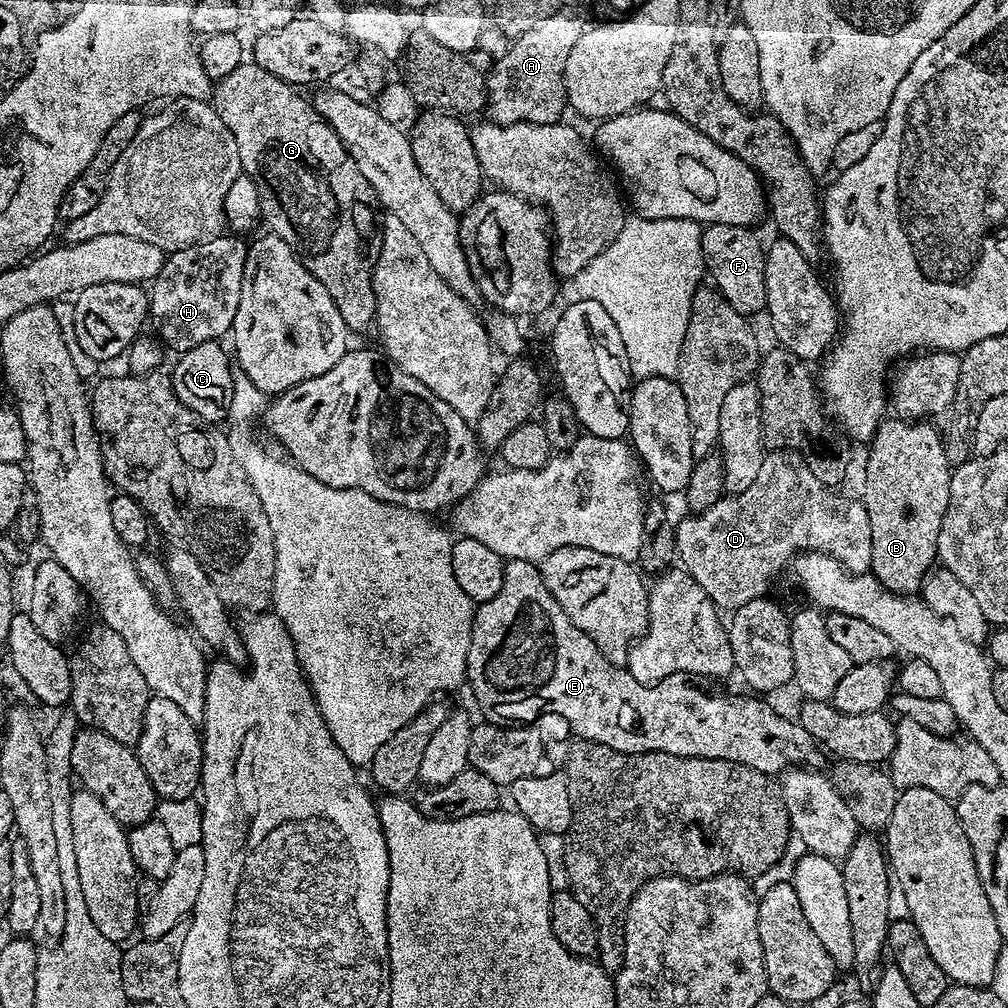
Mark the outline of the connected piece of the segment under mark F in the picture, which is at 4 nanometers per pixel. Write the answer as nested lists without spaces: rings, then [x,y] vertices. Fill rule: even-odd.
[[[710,224],[701,231],[700,245],[704,255],[707,275],[712,276],[711,283],[716,291],[746,318],[752,318],[755,312],[763,313],[768,306],[766,282],[764,281],[765,245],[760,245],[758,237],[748,226],[730,226],[729,224]]]

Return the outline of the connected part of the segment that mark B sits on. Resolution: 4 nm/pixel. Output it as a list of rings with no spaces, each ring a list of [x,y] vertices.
[[[888,418],[881,421],[868,444],[860,501],[870,519],[870,572],[884,588],[897,594],[916,594],[923,589],[938,560],[938,533],[950,500],[952,465],[946,458],[941,433],[938,434],[930,425],[928,422]]]

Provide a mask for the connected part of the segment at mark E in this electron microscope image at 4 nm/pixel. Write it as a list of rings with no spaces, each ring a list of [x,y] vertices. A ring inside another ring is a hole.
[[[530,560],[507,561],[504,565],[502,590],[498,590],[498,594],[494,594],[494,598],[490,598],[490,602],[481,604],[475,609],[472,617],[472,633],[470,634],[468,675],[466,680],[469,685],[472,683],[472,692],[476,695],[476,704],[488,715],[485,717],[489,721],[531,722],[537,720],[546,712],[558,714],[562,718],[566,718],[569,729],[579,739],[598,742],[602,746],[610,746],[619,752],[665,752],[666,754],[674,754],[675,756],[693,756],[694,758],[706,758],[707,760],[738,762],[742,766],[750,766],[754,770],[758,770],[762,774],[773,778],[779,777],[781,774],[797,766],[819,765],[816,763],[819,762],[820,756],[822,757],[821,749],[818,747],[816,740],[810,738],[810,734],[806,734],[804,727],[795,719],[787,720],[786,717],[779,716],[764,701],[767,699],[757,698],[752,694],[747,694],[748,696],[715,696],[712,692],[703,692],[696,685],[699,683],[693,682],[684,674],[671,676],[657,684],[643,684],[642,682],[638,682],[638,678],[634,678],[628,673],[627,667],[610,663],[602,654],[602,650],[598,650],[598,646],[594,646],[594,642],[590,642],[590,638],[586,638],[586,634],[582,630],[578,630],[578,626],[574,626],[574,622],[570,622],[570,618],[566,618],[562,606],[558,606],[558,602],[550,594],[550,590],[546,590],[546,582],[542,578],[539,567]]]

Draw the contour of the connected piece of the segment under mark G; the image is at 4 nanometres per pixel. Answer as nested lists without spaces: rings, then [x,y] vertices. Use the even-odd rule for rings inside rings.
[[[245,62],[238,66],[238,70],[230,70],[230,74],[226,74],[226,78],[215,81],[210,103],[215,108],[218,118],[222,118],[222,122],[226,122],[226,130],[230,130],[230,134],[234,134],[234,142],[238,142],[238,158],[243,175],[251,179],[254,186],[257,187],[260,215],[263,223],[266,222],[272,227],[269,228],[271,235],[282,238],[290,246],[290,250],[296,252],[296,256],[306,266],[306,270],[310,270],[310,274],[314,274],[314,278],[318,278],[318,282],[322,282],[322,286],[326,286],[326,291],[329,292],[330,298],[334,298],[334,306],[338,306],[349,333],[364,332],[367,328],[373,327],[376,319],[376,295],[372,289],[372,271],[380,253],[380,241],[376,237],[378,216],[376,220],[376,212],[372,207],[377,207],[378,197],[376,191],[370,186],[370,182],[366,182],[366,178],[362,178],[362,170],[358,170],[354,158],[350,158],[350,154],[344,149],[344,143],[338,138],[336,131],[316,113],[315,107],[309,101],[307,104],[296,92],[299,91],[293,85],[274,78],[274,74],[270,74],[270,70],[262,70],[262,66]]]

